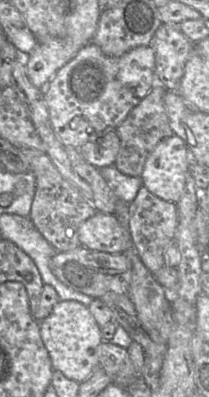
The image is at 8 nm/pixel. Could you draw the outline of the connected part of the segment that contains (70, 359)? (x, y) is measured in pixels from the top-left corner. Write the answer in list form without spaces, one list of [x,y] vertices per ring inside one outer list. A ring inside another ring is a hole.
[[[74,300],[57,302],[51,313],[40,322],[40,335],[51,358],[53,370],[60,371],[68,379],[85,381],[99,366],[98,347],[104,341],[101,327],[89,311],[89,307]]]

